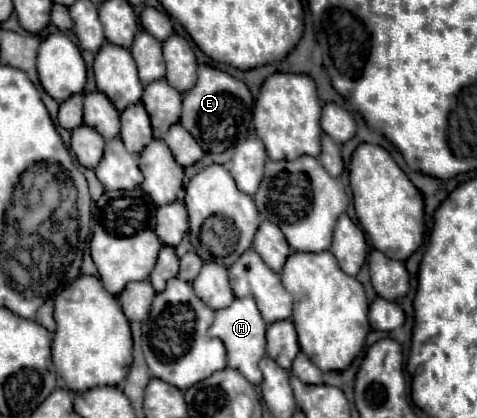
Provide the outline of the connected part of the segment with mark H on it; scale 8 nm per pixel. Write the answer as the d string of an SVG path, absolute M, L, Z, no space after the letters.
M252 297L234 299L234 303L230 307L216 311L216 319L208 333L210 333L210 337L222 339L222 343L228 351L228 367L240 371L252 385L262 383L262 371L260 371L258 363L266 355L266 323Z

